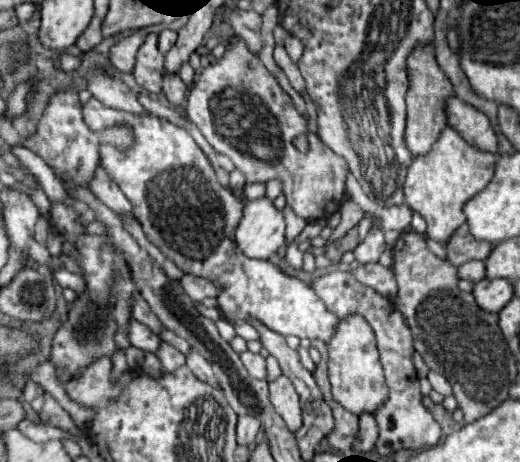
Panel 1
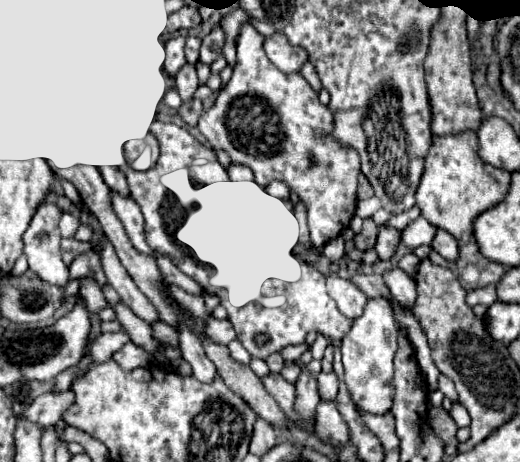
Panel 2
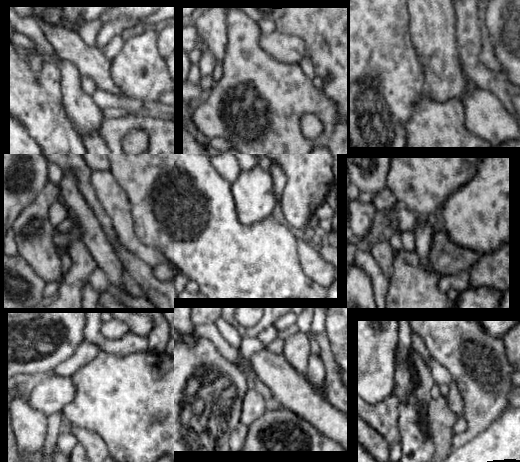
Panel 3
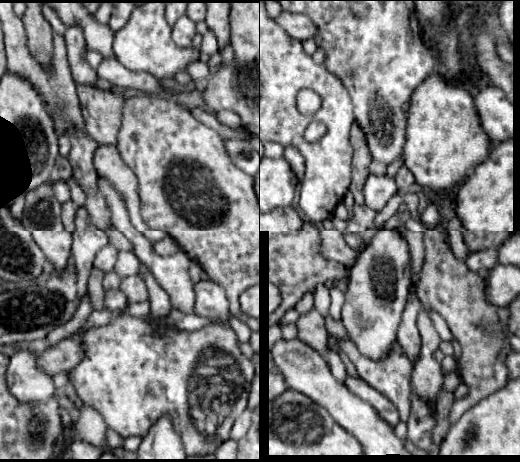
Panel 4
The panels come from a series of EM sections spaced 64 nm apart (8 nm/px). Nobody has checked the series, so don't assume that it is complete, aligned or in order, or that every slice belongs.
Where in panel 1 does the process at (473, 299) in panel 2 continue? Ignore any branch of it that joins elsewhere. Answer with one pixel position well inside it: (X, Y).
(475, 270)

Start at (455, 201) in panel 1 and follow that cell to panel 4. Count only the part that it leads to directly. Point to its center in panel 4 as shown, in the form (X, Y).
(444, 140)

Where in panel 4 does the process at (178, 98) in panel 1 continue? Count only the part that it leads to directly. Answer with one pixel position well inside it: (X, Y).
(182, 34)

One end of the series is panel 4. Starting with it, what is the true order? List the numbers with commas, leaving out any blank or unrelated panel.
4, 3, 2, 1

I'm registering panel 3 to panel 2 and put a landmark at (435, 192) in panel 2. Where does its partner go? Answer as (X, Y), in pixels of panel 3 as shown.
(407, 177)

